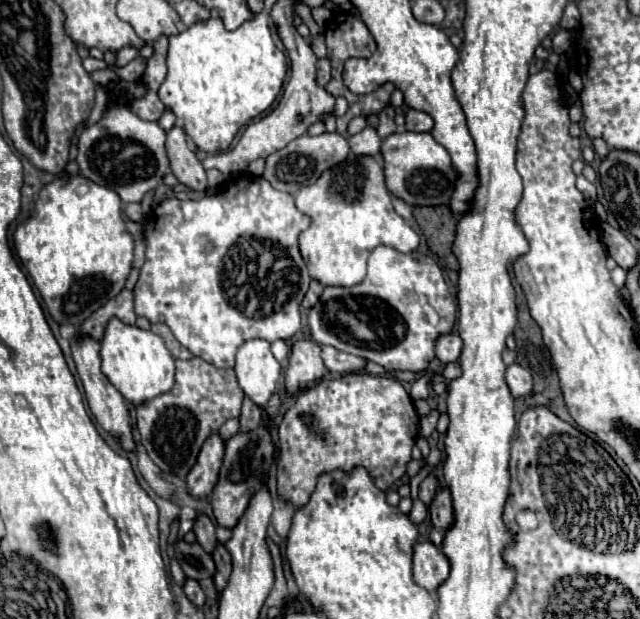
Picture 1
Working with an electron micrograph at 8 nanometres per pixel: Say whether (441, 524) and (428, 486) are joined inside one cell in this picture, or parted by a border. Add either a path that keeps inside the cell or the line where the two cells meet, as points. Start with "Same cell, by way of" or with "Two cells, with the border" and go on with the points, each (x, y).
Two cells, with the border (428, 507), (434, 500), (437, 490), (440, 488)

